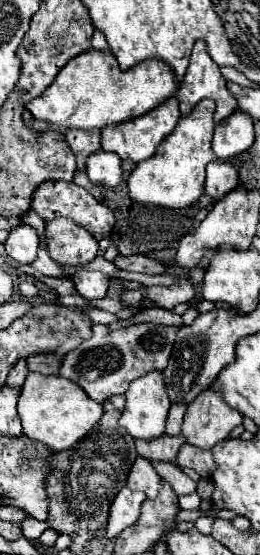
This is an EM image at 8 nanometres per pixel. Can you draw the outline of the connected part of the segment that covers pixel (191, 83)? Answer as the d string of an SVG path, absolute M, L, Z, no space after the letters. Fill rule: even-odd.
M198 40L194 44L190 66L186 70L186 76L180 82L176 98L180 102L182 116L190 114L190 110L202 98L214 100L216 102L216 112L214 112L216 122L224 120L238 108L236 98L232 96L232 92L228 92L226 80L220 74L220 66L210 58L204 40Z

